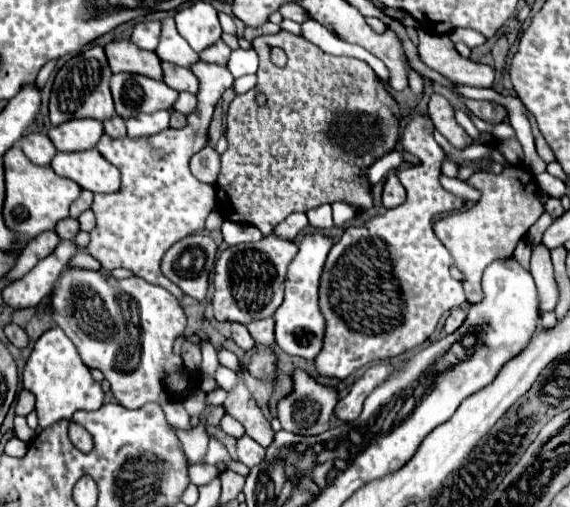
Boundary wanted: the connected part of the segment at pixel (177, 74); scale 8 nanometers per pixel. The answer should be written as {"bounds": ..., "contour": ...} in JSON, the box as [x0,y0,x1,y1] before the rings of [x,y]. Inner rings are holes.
{"bounds":[161,63,199,93],"contour":[[[163,63],[161,67],[163,67],[165,83],[169,87],[173,87],[175,91],[189,91],[189,93],[199,91],[199,81],[191,69],[183,69],[183,67],[177,67],[173,63]]]}

